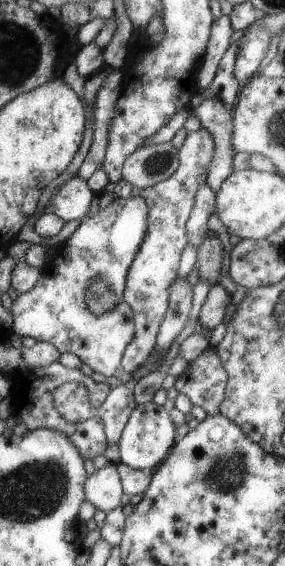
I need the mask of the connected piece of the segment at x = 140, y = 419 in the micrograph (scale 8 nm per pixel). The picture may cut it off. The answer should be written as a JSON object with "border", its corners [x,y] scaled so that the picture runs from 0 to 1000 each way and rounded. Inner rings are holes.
{"border":[[[533,708],[512,714],[474,716],[407,783],[418,799],[418,816],[449,822],[456,827],[484,830],[516,827],[537,832],[572,814],[572,809],[611,784],[611,760],[589,728],[572,717],[537,714]]]}

